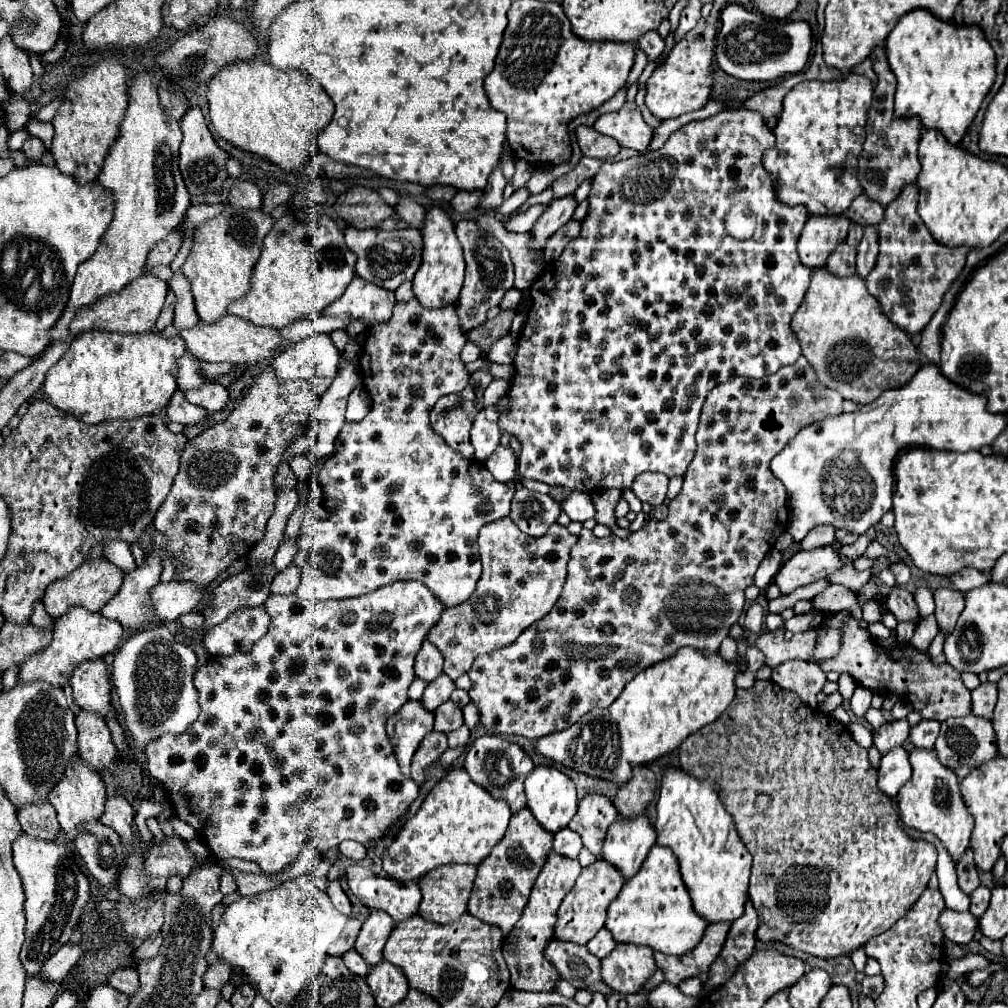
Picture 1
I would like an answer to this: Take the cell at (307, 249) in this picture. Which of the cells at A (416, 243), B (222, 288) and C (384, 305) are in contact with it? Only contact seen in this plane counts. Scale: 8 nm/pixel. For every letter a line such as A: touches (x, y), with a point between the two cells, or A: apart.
A: touches (352, 251)
B: touches (252, 270)
C: touches (323, 309)

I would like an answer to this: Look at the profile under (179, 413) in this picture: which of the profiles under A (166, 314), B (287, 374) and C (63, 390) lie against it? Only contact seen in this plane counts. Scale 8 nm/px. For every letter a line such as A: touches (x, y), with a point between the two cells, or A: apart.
A: apart
B: apart
C: touches (170, 397)

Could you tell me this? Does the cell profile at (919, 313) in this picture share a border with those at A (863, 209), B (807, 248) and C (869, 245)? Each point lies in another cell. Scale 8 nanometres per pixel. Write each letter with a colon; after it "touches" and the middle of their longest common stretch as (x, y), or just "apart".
A: touches (883, 217)
B: apart
C: touches (877, 255)

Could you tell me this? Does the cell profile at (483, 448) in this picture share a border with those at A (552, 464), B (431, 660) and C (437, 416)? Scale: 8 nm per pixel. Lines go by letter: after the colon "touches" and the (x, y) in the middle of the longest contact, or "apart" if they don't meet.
A: touches (498, 424)
B: apart
C: touches (469, 434)

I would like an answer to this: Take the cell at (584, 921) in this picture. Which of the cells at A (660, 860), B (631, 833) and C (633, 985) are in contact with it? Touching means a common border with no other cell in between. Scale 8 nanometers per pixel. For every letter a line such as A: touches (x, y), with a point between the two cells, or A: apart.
A: touches (610, 904)
B: touches (613, 866)
C: apart

